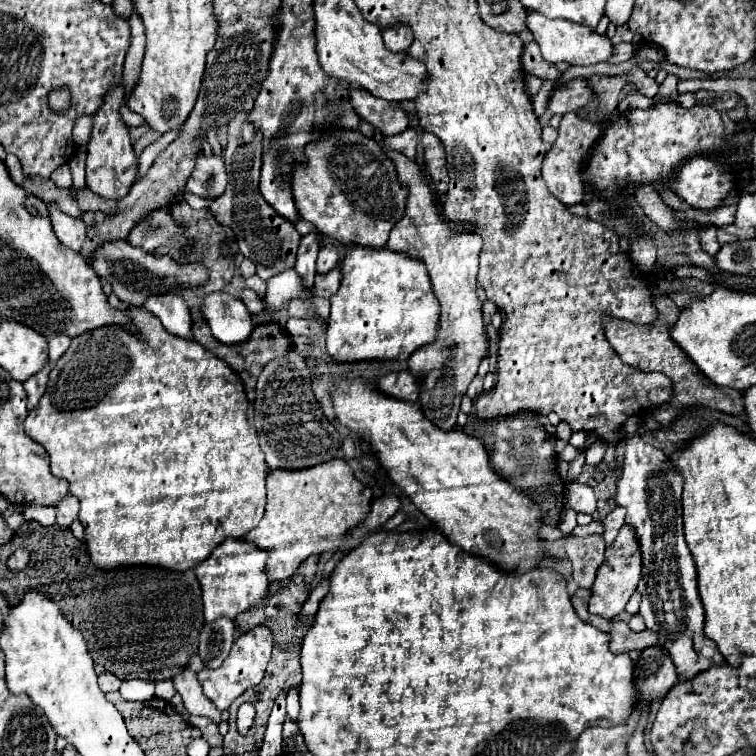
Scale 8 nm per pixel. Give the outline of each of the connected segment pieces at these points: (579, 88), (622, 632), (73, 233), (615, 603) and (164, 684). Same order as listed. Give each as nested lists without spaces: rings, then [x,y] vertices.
[[[573,79],[553,91],[549,105],[547,105],[547,111],[557,113],[557,115],[575,113],[577,109],[589,105],[593,99],[595,99],[595,93],[587,85],[587,79]]]
[[[611,621],[611,623],[613,623],[613,629],[611,629],[611,651],[613,653],[643,651],[651,645],[659,645],[659,649],[663,649],[663,653],[667,653],[667,649],[659,643],[655,633],[651,633],[649,629],[645,629],[643,633],[633,633],[629,629],[629,625],[623,621]]]
[[[49,203],[47,207],[49,207],[49,217],[51,217],[51,225],[53,225],[53,231],[55,231],[57,239],[65,247],[71,247],[71,249],[79,251],[83,241],[85,241],[85,225],[83,225],[83,221],[61,213],[55,203]]]
[[[623,525],[617,539],[605,549],[605,561],[601,563],[595,583],[591,585],[591,599],[589,599],[589,613],[601,615],[605,619],[615,619],[627,605],[629,597],[637,589],[641,577],[641,551],[639,543],[635,541],[633,527]]]
[[[161,681],[161,685],[157,683],[157,689],[155,689],[155,697],[169,701],[169,699],[171,699],[175,693],[177,693],[177,691],[175,691],[175,687],[173,687],[173,681]]]

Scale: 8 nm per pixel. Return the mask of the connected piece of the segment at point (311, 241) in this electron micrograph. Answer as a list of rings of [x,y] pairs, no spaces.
[[[309,233],[305,237],[301,237],[301,245],[297,251],[297,263],[295,263],[295,271],[301,279],[301,283],[305,287],[311,287],[315,281],[315,261],[317,261],[317,253],[319,253],[319,241],[315,237],[315,233]]]

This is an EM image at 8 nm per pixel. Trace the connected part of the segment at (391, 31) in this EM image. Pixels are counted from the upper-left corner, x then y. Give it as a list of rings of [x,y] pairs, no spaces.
[[[393,25],[383,31],[383,41],[391,51],[407,51],[413,43],[413,31],[409,25]]]

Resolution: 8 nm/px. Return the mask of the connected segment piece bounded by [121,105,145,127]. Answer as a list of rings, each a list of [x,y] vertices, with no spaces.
[[[123,105],[121,107],[121,117],[123,117],[123,121],[129,125],[129,127],[139,127],[139,125],[143,125],[145,121],[143,121],[143,117],[139,115],[139,113],[133,113],[127,105]]]

